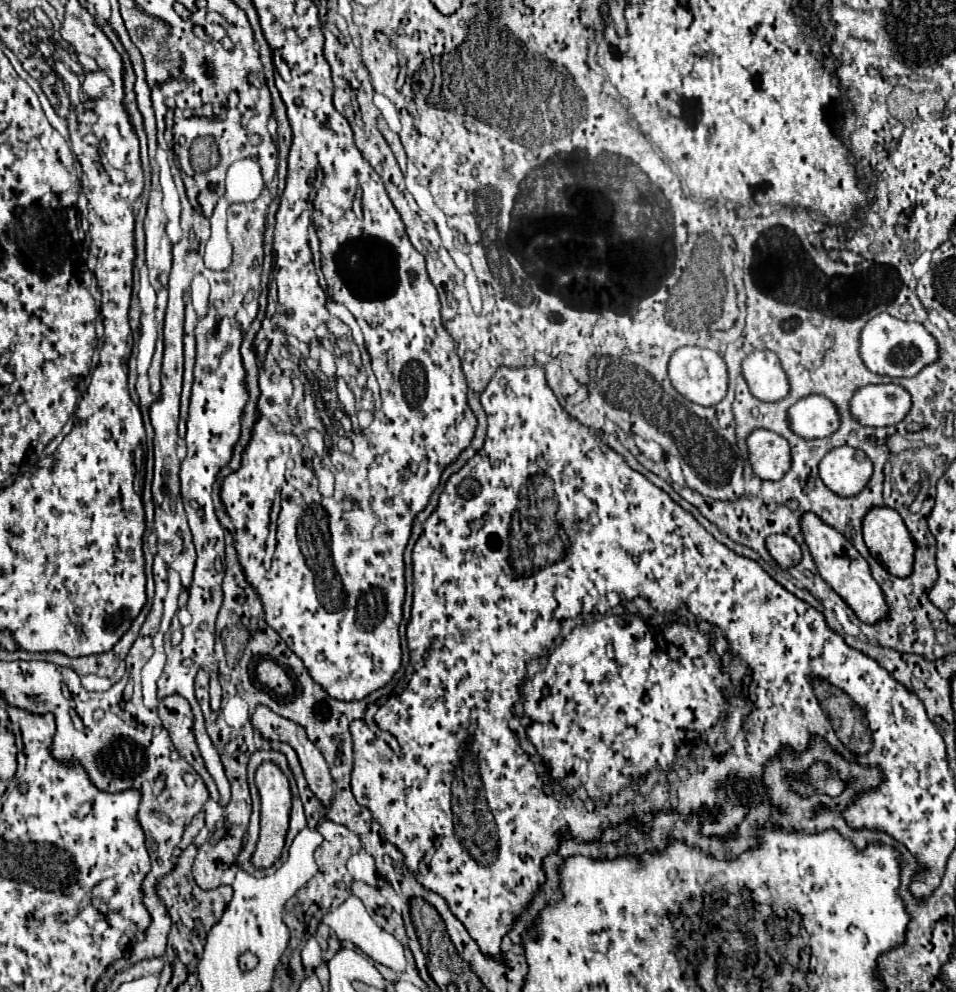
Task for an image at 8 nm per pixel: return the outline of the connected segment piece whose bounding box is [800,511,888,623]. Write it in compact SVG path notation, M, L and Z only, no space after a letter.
M804 513L800 519L800 529L804 535L804 541L814 557L814 563L818 567L818 573L824 577L824 581L852 607L852 611L866 623L876 623L878 619L886 617L888 607L882 595L882 589L870 575L868 563L862 559L862 555L852 547L852 543L840 535L836 529L826 525L818 515Z

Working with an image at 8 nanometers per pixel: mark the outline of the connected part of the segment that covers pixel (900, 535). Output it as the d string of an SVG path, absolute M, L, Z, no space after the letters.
M872 507L862 523L862 535L866 541L866 547L870 549L870 555L874 559L878 559L878 563L882 567L888 569L888 573L896 575L896 577L906 577L912 571L912 563L914 563L914 539L910 535L910 531L906 529L902 517L898 511L894 511L892 507Z

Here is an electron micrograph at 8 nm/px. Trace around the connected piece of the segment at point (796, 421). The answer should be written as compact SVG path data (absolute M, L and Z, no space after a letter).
M808 395L788 411L790 427L804 439L828 437L840 427L838 407L824 395Z

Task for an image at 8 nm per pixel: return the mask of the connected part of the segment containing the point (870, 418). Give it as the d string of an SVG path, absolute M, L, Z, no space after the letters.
M866 385L852 397L852 415L868 427L900 423L912 409L912 397L902 385Z

